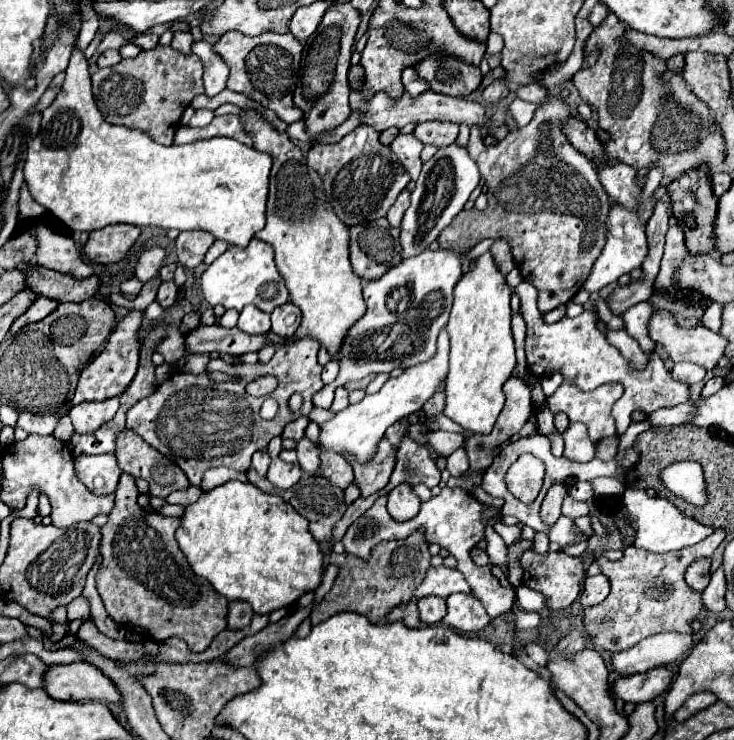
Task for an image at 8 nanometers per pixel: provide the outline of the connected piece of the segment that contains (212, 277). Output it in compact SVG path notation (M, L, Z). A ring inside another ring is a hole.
M251 239L249 247L245 249L231 245L219 259L215 259L207 267L207 271L201 277L201 289L205 301L211 307L223 305L225 309L237 309L237 311L253 303L261 311L271 313L275 307L285 305L285 301L289 301L289 291L273 261L273 247L259 239Z

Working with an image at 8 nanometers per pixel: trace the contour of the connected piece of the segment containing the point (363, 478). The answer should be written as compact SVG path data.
M383 439L379 443L379 449L375 453L375 457L369 463L355 463L351 459L347 459L353 465L355 471L355 483L361 489L361 497L369 497L377 491L381 491L387 483L389 477L393 473L395 467L395 451L389 445L387 439Z

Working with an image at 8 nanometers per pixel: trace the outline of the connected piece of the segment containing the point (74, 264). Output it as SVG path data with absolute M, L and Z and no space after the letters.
M45 225L35 227L35 237L37 237L37 255L35 255L37 265L73 275L77 279L87 279L93 275L91 263L81 259L81 251L71 237L59 235L47 229Z

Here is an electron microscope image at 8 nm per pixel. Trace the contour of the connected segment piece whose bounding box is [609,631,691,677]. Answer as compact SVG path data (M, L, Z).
M671 631L641 639L633 647L613 653L609 657L609 663L619 677L627 677L645 673L659 665L671 665L673 661L679 661L689 649L691 649L691 635Z

